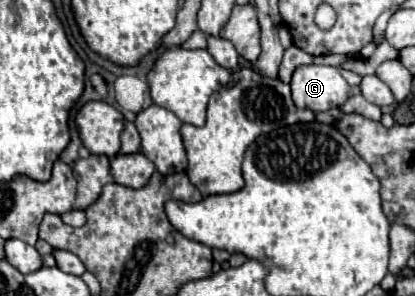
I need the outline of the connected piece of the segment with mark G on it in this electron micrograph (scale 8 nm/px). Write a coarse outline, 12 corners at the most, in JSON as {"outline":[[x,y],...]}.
{"outline":[[303,65],[293,73],[297,107],[341,107],[349,85],[337,67]]}

